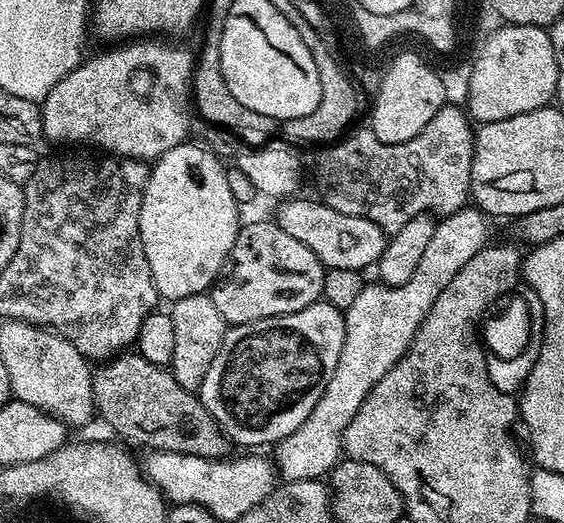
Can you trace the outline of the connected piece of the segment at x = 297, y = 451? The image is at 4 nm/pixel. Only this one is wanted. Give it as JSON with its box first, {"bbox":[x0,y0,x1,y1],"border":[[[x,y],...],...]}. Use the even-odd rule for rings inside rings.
{"bbox":[273,206,488,481],"border":[[[474,206],[444,216],[436,223],[433,239],[409,282],[401,286],[364,283],[361,295],[345,310],[345,342],[341,346],[341,358],[337,358],[337,370],[333,370],[333,378],[329,378],[321,402],[313,406],[313,414],[309,414],[293,434],[274,445],[273,463],[284,481],[318,480],[326,477],[339,463],[344,455],[345,426],[353,422],[369,390],[373,390],[373,386],[377,386],[377,382],[381,382],[381,378],[385,378],[385,374],[389,374],[395,363],[409,351],[421,322],[425,322],[433,302],[437,302],[437,294],[453,282],[457,270],[461,270],[473,254],[488,247],[487,223],[488,217]]]}

